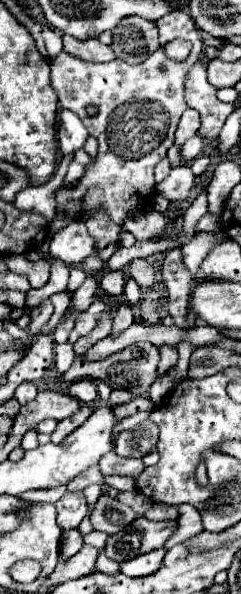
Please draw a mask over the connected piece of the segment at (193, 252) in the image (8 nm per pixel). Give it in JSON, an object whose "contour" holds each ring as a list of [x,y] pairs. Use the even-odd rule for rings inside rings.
{"contour":[[[198,232],[196,238],[194,238],[190,244],[182,246],[182,262],[184,262],[184,266],[186,266],[192,274],[198,272],[198,268],[200,268],[204,256],[206,256],[206,254],[210,252],[210,248],[216,244],[216,238],[218,238],[218,234]]]}

